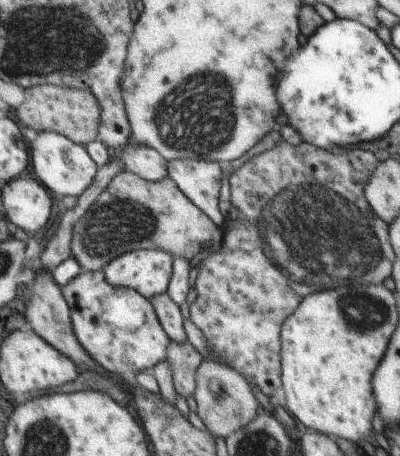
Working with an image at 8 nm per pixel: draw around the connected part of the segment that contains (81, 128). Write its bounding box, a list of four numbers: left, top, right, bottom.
[16,83,100,146]

